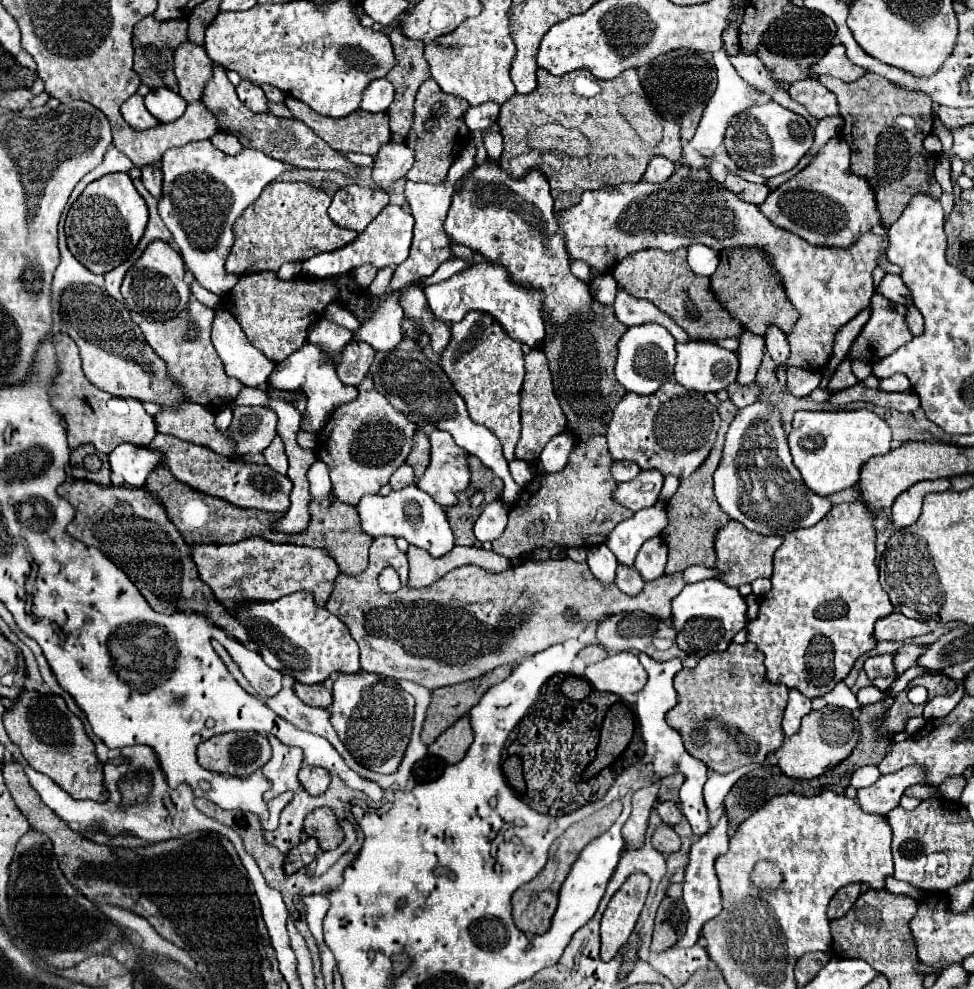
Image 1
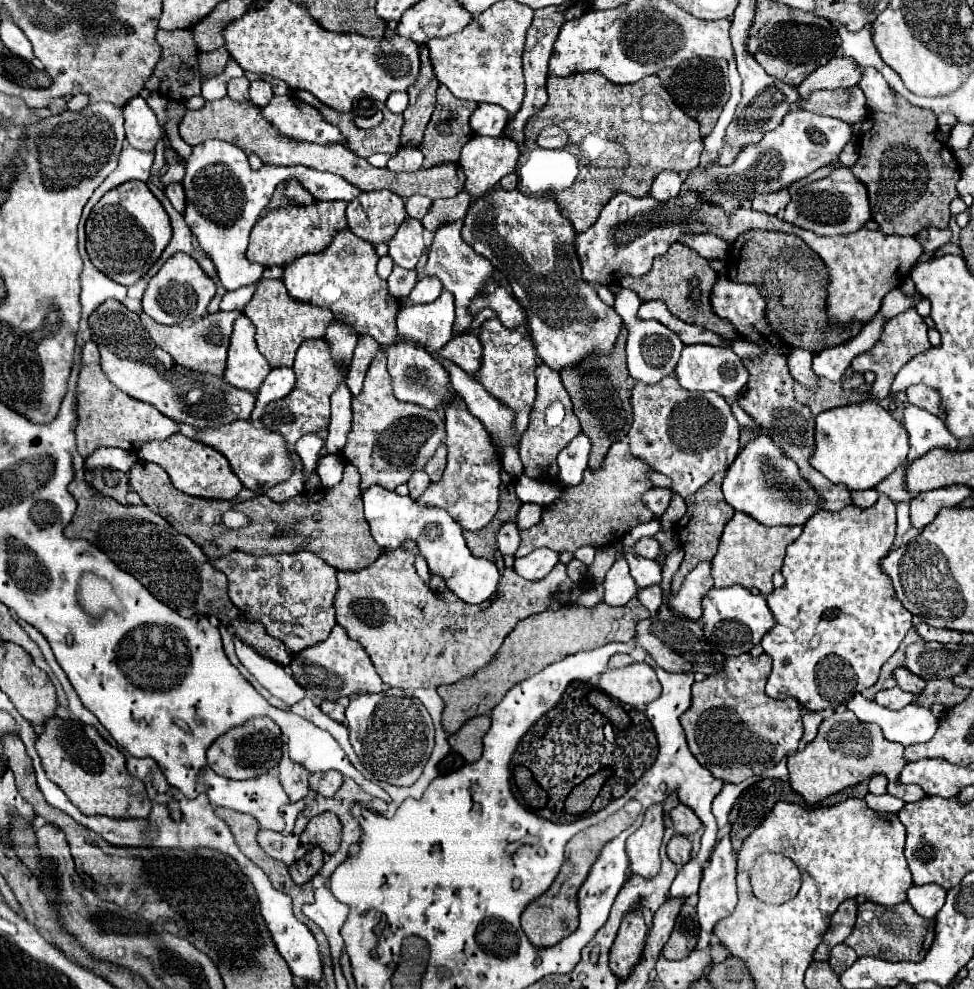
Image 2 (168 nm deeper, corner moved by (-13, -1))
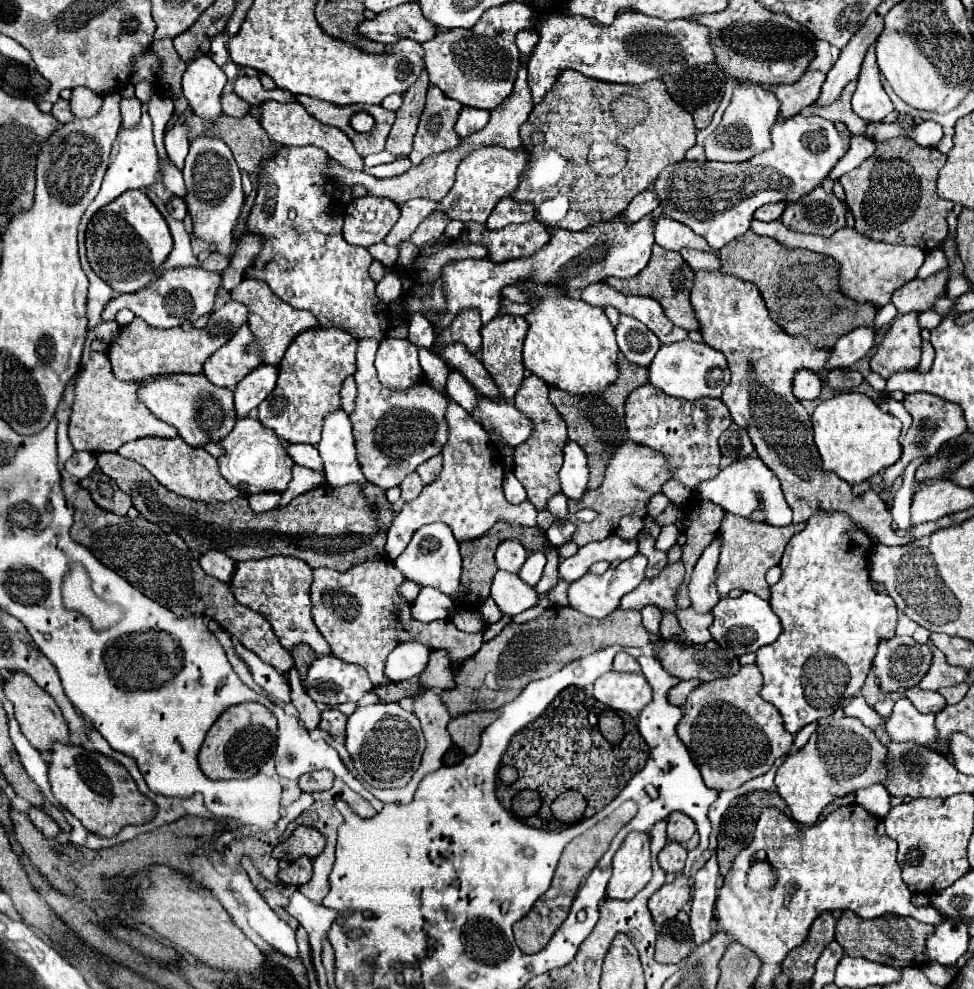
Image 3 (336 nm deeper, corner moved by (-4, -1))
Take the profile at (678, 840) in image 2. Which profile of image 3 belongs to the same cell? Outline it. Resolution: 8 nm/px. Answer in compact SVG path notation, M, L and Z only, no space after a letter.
M667 841L667 845L659 853L659 865L665 873L681 873L685 867L687 849L681 843Z

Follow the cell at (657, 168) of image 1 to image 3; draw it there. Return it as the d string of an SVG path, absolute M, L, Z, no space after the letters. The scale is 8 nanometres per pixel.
M645 189L645 191L641 191L641 193L629 203L629 207L627 207L627 211L623 213L623 217L625 217L627 223L635 223L635 221L639 221L641 217L653 213L657 207L659 207L659 197L657 197L657 193L655 193L653 189Z

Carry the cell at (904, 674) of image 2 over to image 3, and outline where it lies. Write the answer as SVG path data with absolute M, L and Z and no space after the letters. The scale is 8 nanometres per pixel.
M911 687L911 689L907 689L905 691L905 697L913 703L913 707L917 709L917 711L921 711L921 713L933 713L933 715L937 715L947 703L945 703L945 699L939 695L939 693L935 693L935 691L925 691L925 689L921 689L921 687Z

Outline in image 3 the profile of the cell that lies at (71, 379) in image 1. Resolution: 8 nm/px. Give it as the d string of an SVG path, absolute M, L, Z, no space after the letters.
M91 351L87 363L79 369L75 381L75 399L73 413L69 421L69 439L75 451L117 451L121 445L141 437L177 437L177 429L157 419L137 397L137 387L155 379L149 377L137 381L121 381L113 375L111 363L105 353Z

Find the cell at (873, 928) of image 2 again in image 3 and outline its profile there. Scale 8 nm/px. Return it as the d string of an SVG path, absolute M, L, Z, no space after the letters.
M843 911L837 921L835 939L849 957L865 957L869 961L885 965L923 965L925 963L925 939L933 933L933 925L921 923L913 917L883 915L877 919L861 919L853 911Z

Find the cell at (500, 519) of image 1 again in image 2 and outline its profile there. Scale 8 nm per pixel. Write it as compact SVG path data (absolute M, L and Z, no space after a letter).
M504 523L500 533L496 535L496 541L498 541L498 549L502 555L510 555L514 557L516 555L516 549L520 545L520 531L514 523Z

